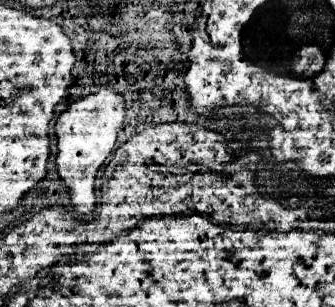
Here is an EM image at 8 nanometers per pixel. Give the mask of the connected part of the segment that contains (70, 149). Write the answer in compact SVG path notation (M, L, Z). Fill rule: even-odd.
M100 84L94 94L70 102L66 112L60 114L56 122L58 154L56 170L72 192L72 204L80 214L88 214L94 208L94 184L100 166L112 154L118 130L126 118L126 100L114 90L112 84Z

